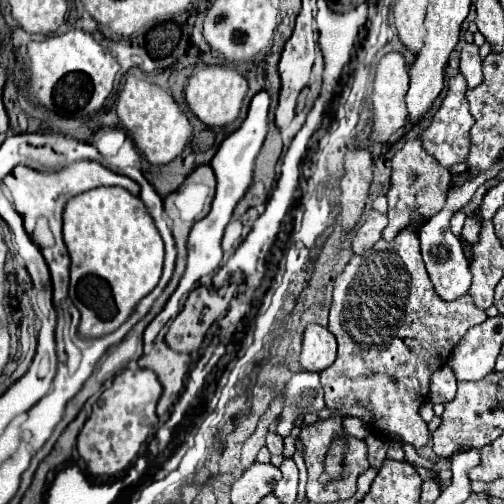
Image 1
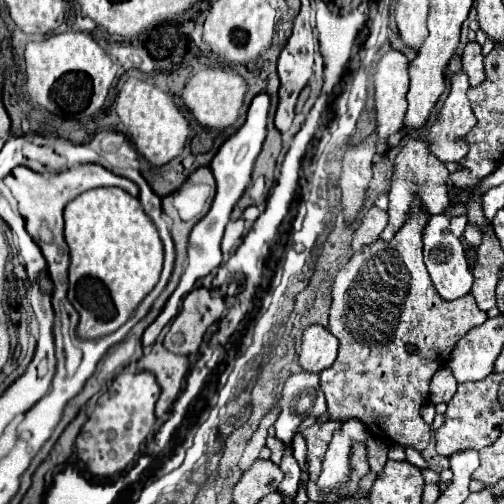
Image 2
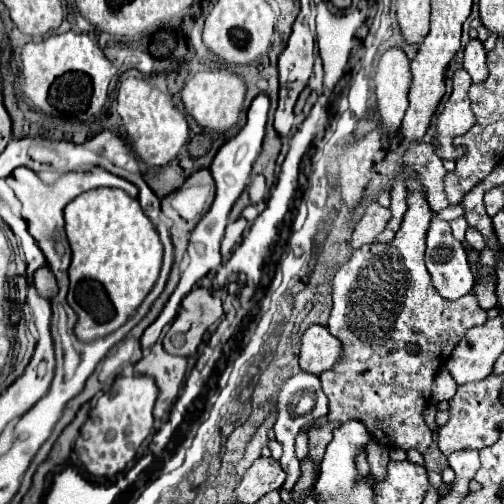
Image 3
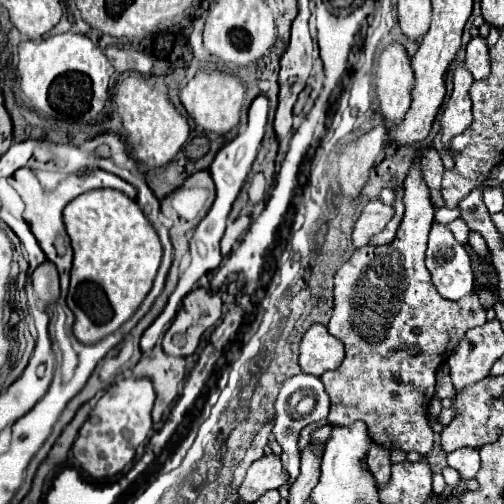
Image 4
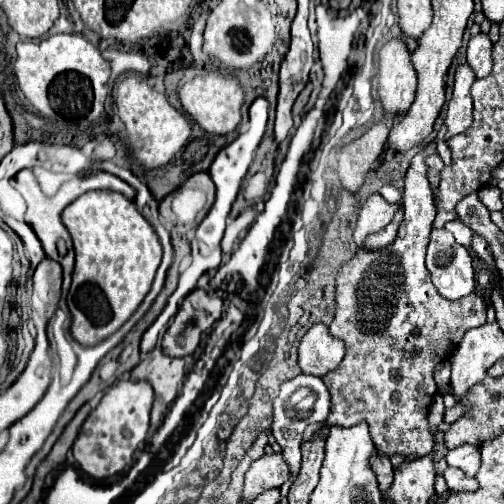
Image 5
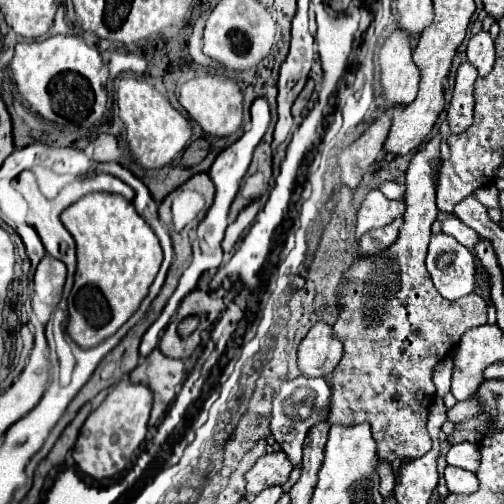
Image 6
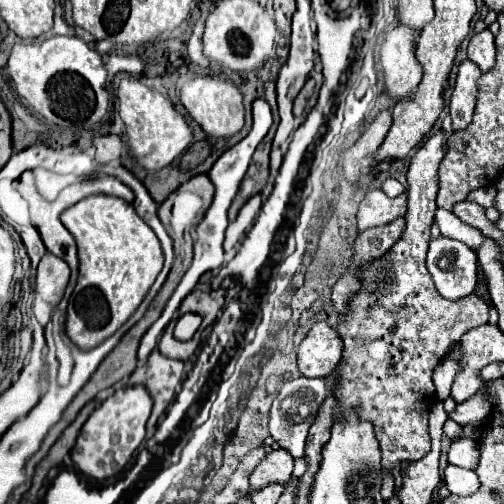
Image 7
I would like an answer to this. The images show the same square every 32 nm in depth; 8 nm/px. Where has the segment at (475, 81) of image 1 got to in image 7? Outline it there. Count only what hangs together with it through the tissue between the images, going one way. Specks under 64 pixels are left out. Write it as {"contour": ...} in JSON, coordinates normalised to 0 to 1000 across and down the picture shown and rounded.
{"contour":[[[968,56],[933,75],[929,111],[940,127],[952,131],[956,143],[968,143],[968,135],[976,135],[984,119],[984,91],[980,91],[980,67]]]}

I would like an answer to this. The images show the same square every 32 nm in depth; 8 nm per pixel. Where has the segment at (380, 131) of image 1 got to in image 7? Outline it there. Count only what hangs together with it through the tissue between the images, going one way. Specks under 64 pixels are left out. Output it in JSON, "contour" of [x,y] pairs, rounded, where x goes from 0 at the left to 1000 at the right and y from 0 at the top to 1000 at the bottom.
{"contour":[[[790,48],[766,67],[754,91],[762,167],[770,187],[790,198],[813,194],[837,159],[837,135],[825,119],[829,71],[833,60]]]}

